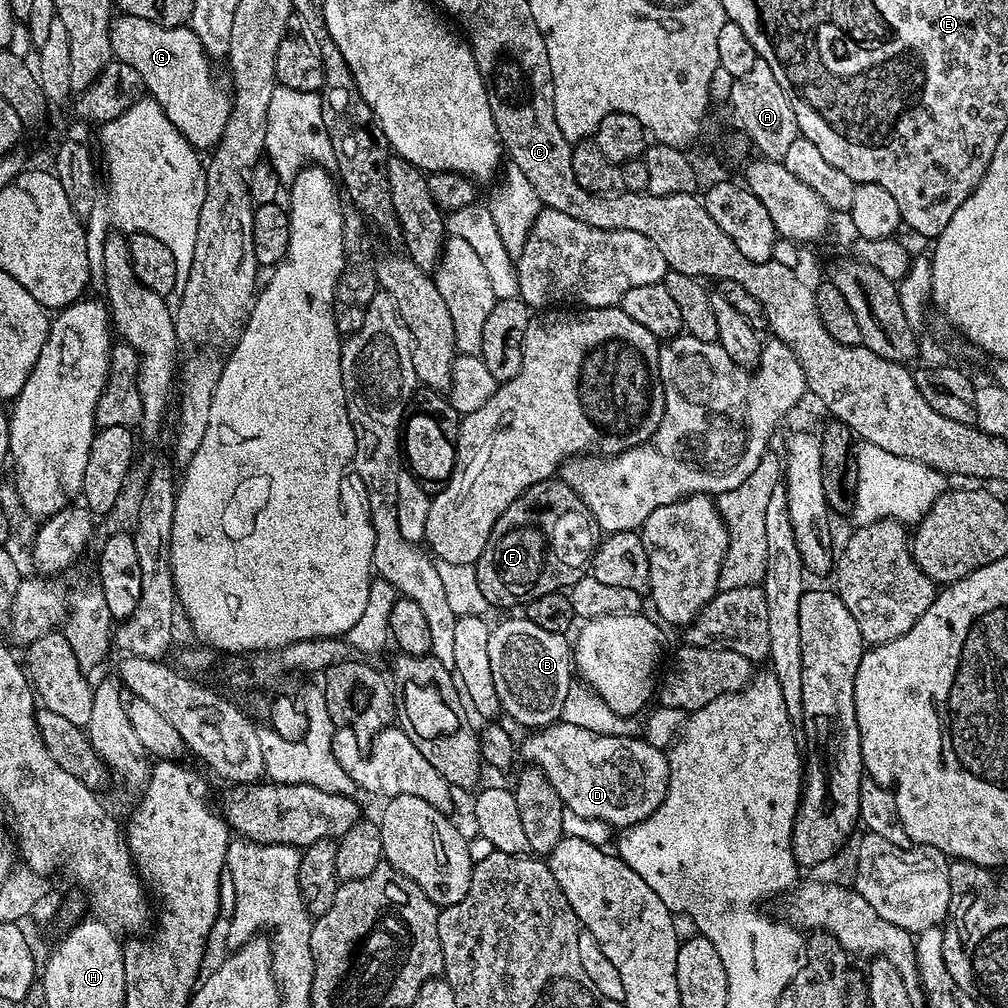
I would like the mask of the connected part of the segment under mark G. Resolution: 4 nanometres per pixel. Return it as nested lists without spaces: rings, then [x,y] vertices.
[[[123,14],[112,21],[110,30],[112,55],[138,70],[147,95],[162,106],[166,118],[197,150],[211,150],[222,138],[232,113],[232,97],[212,77],[213,61],[206,54],[202,42],[191,27],[167,28],[146,18],[134,18]]]

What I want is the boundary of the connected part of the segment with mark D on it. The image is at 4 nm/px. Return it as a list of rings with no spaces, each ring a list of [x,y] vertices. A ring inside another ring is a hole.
[[[557,722],[548,725],[546,728],[533,731],[531,734],[522,740],[522,756],[529,765],[540,768],[542,774],[550,780],[550,785],[554,786],[558,796],[564,803],[565,809],[572,812],[575,816],[580,816],[583,820],[605,820],[607,824],[611,824],[613,829],[627,830],[632,824],[642,822],[650,814],[654,814],[654,810],[666,798],[668,793],[668,758],[661,749],[650,746],[648,741],[641,738],[639,735],[631,736],[607,736],[606,734],[598,734],[594,730],[582,730],[582,726],[574,726],[573,724],[565,724]]]

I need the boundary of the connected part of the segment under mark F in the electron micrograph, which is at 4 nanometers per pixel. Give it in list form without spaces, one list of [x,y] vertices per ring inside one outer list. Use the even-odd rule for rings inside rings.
[[[553,478],[551,480],[543,480],[534,486],[530,486],[518,499],[510,502],[510,506],[498,518],[498,522],[494,522],[494,530],[490,534],[490,538],[486,542],[486,550],[482,550],[482,554],[476,559],[475,567],[478,578],[479,589],[482,590],[482,598],[486,598],[486,602],[493,609],[495,608],[512,608],[515,604],[525,606],[534,599],[540,599],[543,595],[551,592],[558,592],[571,588],[574,582],[578,582],[578,578],[589,575],[592,566],[592,556],[596,553],[596,547],[600,545],[602,533],[598,522],[594,518],[594,514],[590,510],[590,506],[586,506],[586,502],[582,502],[582,498],[563,478]]]

